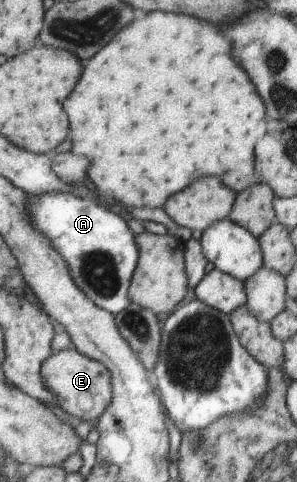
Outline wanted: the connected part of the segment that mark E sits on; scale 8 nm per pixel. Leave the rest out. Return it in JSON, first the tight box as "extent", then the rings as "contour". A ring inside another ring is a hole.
{"extent":[42,346,114,420],"contour":[[[75,346],[55,352],[42,366],[42,376],[48,387],[59,395],[60,406],[70,415],[81,420],[101,419],[102,414],[109,408],[113,400],[114,388],[112,387],[110,370],[105,363],[85,356]]]}

